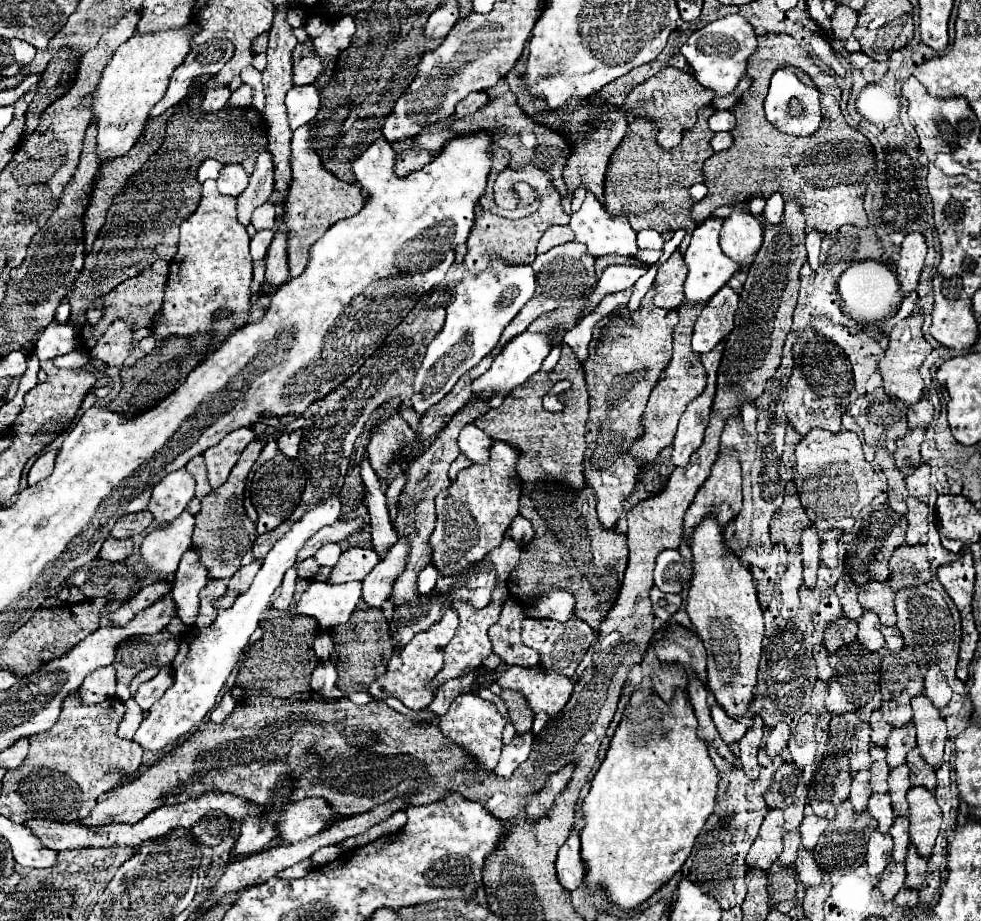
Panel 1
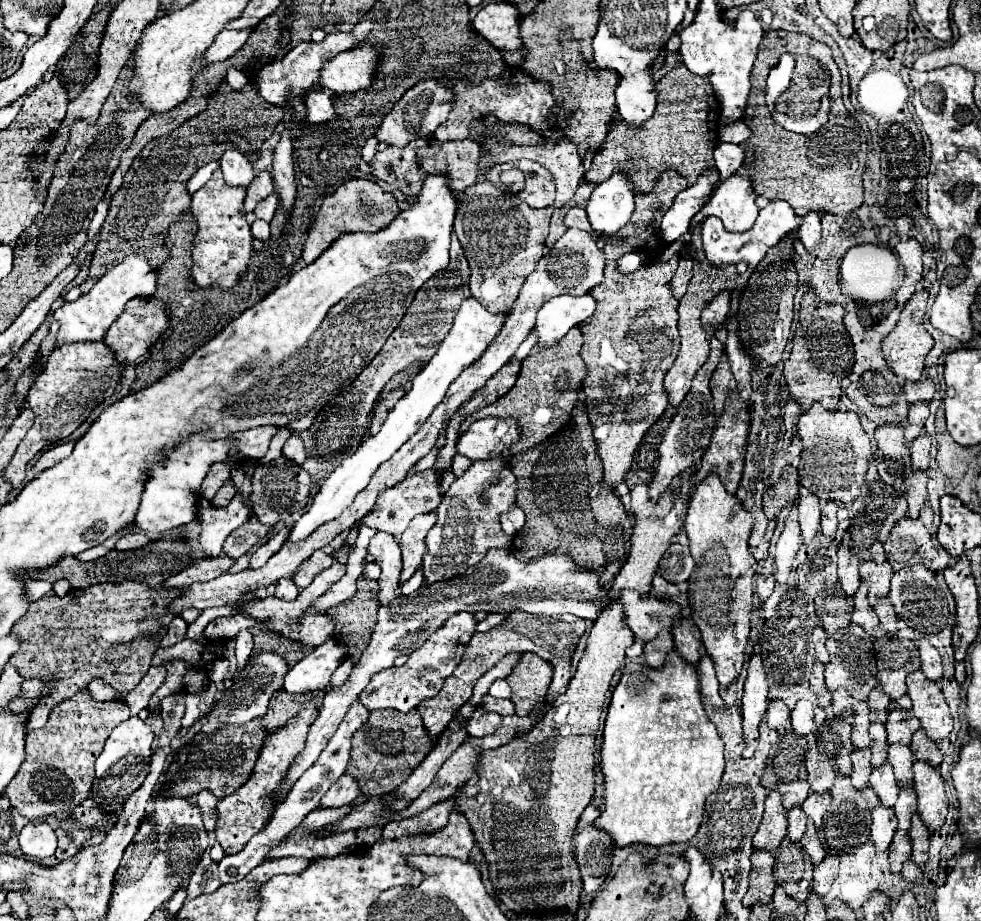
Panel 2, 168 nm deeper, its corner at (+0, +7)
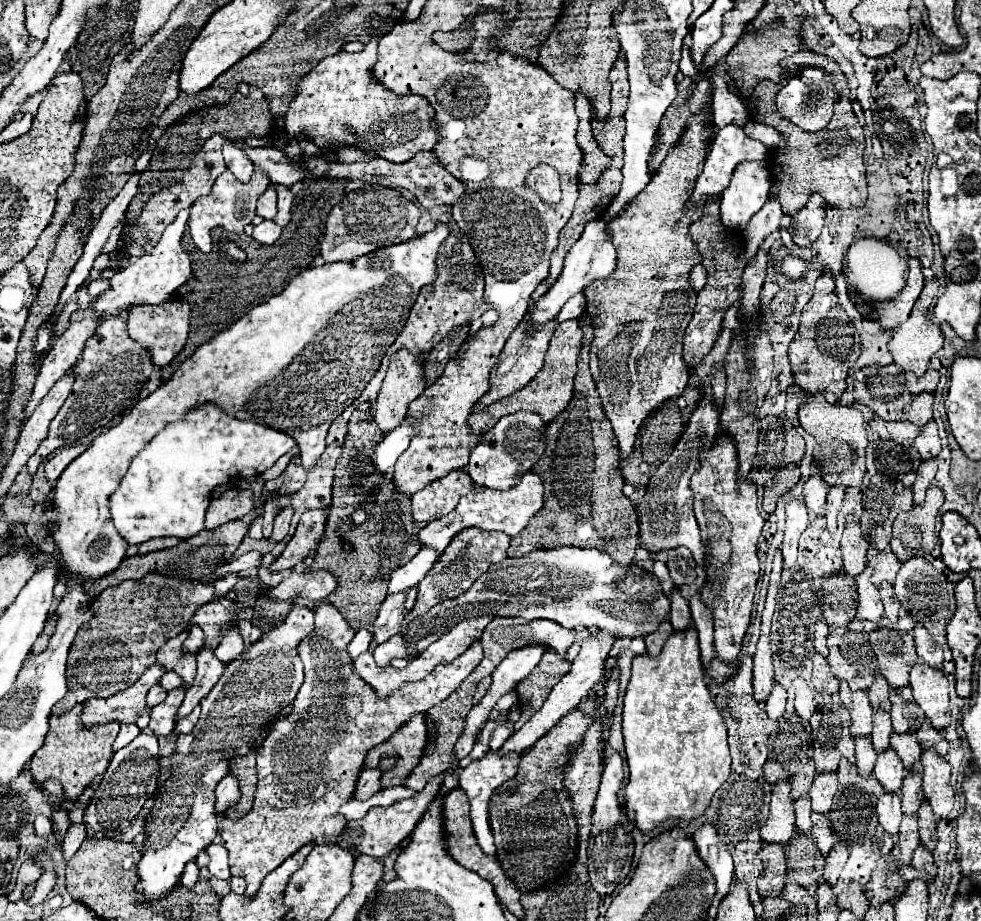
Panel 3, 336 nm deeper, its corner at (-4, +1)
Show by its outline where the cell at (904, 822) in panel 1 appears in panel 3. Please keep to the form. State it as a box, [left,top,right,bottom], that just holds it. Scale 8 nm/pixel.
[901,774,923,816]

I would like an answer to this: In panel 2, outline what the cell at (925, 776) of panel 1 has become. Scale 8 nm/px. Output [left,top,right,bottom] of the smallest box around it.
[911,728,943,768]

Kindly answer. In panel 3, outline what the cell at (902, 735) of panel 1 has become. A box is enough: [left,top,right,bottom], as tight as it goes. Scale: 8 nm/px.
[891,686,925,734]

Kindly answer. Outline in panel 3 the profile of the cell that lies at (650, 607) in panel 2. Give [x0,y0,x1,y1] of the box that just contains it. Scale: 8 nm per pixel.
[373,546,671,668]

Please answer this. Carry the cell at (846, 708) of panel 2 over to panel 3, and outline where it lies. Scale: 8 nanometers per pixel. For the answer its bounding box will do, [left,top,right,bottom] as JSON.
[839,682,873,740]

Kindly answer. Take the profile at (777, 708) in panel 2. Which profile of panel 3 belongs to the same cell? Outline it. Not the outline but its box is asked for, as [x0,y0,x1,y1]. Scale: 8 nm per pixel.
[765,684,787,720]

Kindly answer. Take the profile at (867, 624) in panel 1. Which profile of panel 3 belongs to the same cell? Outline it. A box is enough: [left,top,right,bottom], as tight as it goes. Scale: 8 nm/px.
[855,570,883,622]

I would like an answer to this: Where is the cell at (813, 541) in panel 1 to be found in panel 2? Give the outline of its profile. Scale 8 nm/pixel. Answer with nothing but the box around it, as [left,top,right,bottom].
[797,492,821,544]

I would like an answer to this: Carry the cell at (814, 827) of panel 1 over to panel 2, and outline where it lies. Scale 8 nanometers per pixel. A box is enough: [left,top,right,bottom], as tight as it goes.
[803,792,831,826]

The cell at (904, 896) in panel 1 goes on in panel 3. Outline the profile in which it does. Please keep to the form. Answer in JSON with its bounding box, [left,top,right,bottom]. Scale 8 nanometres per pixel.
[911,846,937,876]

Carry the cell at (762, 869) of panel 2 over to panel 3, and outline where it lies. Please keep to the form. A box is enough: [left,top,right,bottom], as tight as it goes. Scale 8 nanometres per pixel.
[759,844,785,898]

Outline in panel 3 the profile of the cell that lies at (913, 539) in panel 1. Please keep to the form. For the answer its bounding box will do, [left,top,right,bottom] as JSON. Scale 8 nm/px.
[912,460,937,504]

